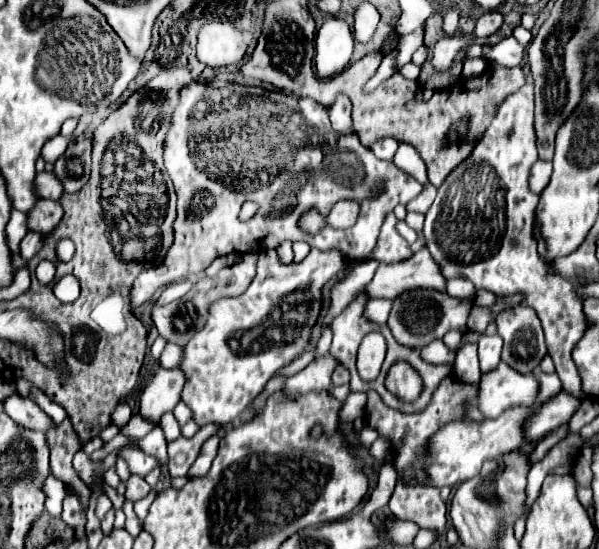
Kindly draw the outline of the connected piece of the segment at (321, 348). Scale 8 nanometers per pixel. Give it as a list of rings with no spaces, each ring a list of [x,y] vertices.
[[[330,327],[322,331],[322,339],[319,339],[316,346],[315,359],[323,357],[326,353],[328,353],[331,346],[332,337],[333,334],[332,334],[332,329]]]

